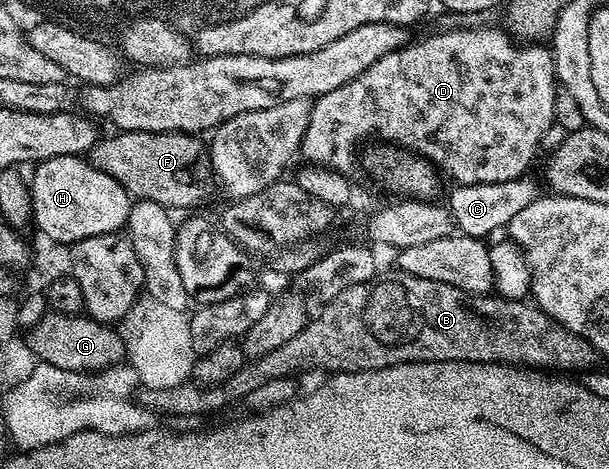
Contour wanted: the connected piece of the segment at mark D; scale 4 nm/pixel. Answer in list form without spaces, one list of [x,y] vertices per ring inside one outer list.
[[[502,28],[499,29],[451,29],[448,33],[435,33],[432,37],[425,38],[424,41],[412,40],[402,45],[397,51],[377,59],[373,67],[361,71],[357,79],[337,87],[337,91],[329,91],[325,95],[314,98],[311,101],[309,127],[305,127],[305,139],[301,150],[301,157],[304,157],[302,160],[313,165],[323,165],[326,169],[347,171],[354,161],[356,164],[355,148],[366,137],[379,137],[375,139],[383,143],[398,145],[401,149],[407,149],[410,153],[427,158],[444,178],[452,177],[455,185],[503,183],[505,180],[515,180],[524,176],[529,170],[527,168],[535,161],[535,153],[540,152],[541,135],[545,135],[545,131],[549,131],[549,127],[555,124],[554,97],[557,90],[555,57],[546,44],[516,43],[510,33]]]

